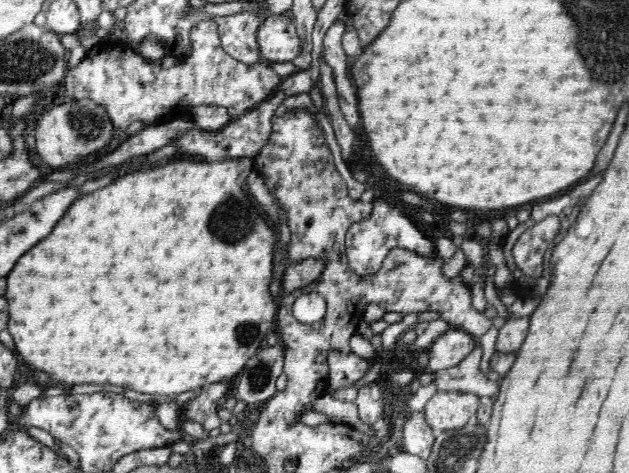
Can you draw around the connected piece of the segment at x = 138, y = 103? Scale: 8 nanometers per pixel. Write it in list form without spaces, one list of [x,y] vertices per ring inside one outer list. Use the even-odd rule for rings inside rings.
[[[200,20],[194,25],[190,33],[193,52],[181,64],[174,68],[163,69],[159,62],[148,61],[139,52],[134,51],[129,42],[100,41],[91,47],[87,56],[72,68],[69,68],[63,79],[65,85],[64,97],[71,101],[90,99],[101,105],[116,129],[126,129],[134,121],[142,121],[146,127],[158,122],[164,113],[181,115],[188,109],[196,106],[220,106],[228,110],[228,113],[237,118],[248,112],[260,102],[268,100],[274,93],[279,83],[283,80],[278,73],[274,72],[269,63],[258,61],[248,65],[224,51],[221,39],[218,35],[218,26],[214,20]]]

